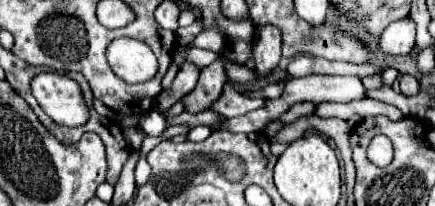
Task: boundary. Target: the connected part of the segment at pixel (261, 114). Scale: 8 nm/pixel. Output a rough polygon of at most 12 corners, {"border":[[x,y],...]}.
{"border":[[290,77],[278,99],[254,113],[260,133],[294,103],[364,97],[358,77]]}

